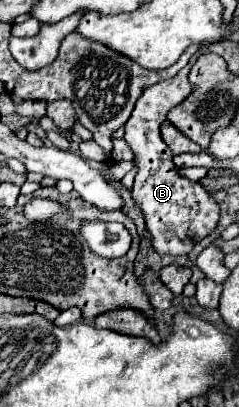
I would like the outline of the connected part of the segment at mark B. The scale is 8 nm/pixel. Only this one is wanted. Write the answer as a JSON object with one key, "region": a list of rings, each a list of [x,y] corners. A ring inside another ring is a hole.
{"region":[[[193,56],[177,76],[145,88],[131,112],[129,122],[125,124],[125,142],[131,146],[135,154],[133,162],[137,164],[131,196],[143,212],[147,232],[151,234],[151,248],[161,256],[187,256],[193,246],[209,236],[219,224],[217,200],[199,182],[191,182],[179,174],[179,168],[173,166],[173,152],[159,134],[159,126],[163,124],[167,112],[185,100],[191,92],[187,76],[195,60],[197,56]]]}

